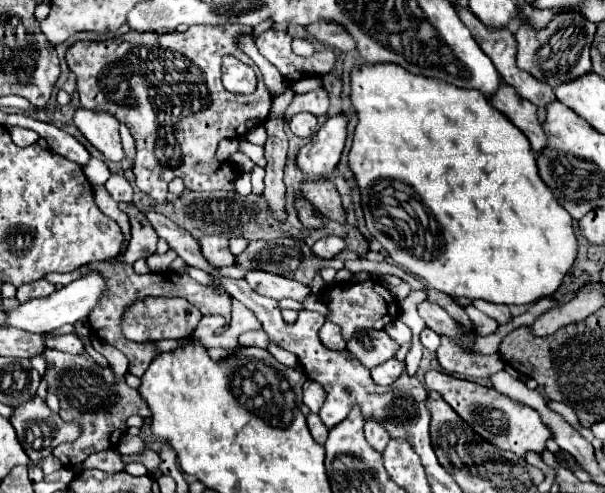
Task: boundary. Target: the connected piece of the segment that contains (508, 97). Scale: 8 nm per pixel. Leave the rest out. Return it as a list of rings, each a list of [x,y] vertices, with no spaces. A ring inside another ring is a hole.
[[[501,84],[497,94],[489,102],[529,138],[535,154],[541,154],[545,150],[547,136],[543,132],[543,126],[537,120],[537,108],[533,104],[521,100],[521,96],[517,96],[517,92],[509,88],[509,84]]]

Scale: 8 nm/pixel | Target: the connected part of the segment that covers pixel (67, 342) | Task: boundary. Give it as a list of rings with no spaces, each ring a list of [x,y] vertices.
[[[63,334],[60,336],[47,336],[45,340],[47,348],[53,348],[53,350],[63,350],[63,352],[69,352],[69,354],[77,354],[77,352],[85,352],[82,341],[73,336],[72,334]]]

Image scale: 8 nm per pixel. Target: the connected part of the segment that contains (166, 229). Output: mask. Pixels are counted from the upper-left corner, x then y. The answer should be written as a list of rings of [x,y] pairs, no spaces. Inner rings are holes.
[[[147,212],[147,218],[149,218],[151,226],[155,228],[155,232],[163,240],[167,240],[169,248],[175,250],[177,256],[185,260],[185,264],[201,268],[207,274],[215,272],[215,268],[209,268],[209,264],[205,264],[205,260],[201,260],[201,250],[197,248],[197,240],[187,230],[179,228],[169,218],[165,218],[163,214],[157,214],[157,212]]]

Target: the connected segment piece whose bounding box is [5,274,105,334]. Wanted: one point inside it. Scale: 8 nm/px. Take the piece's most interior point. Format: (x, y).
(74, 301)

